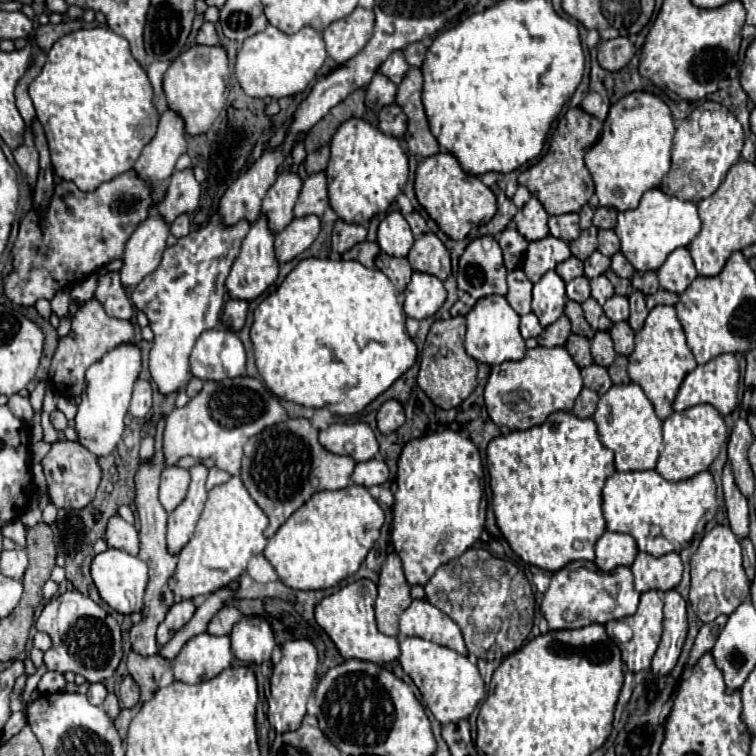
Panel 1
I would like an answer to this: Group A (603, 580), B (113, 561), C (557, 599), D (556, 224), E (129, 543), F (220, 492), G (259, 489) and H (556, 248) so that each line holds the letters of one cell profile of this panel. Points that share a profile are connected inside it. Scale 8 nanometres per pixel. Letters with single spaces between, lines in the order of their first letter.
A C
B
D
E
F
G
H

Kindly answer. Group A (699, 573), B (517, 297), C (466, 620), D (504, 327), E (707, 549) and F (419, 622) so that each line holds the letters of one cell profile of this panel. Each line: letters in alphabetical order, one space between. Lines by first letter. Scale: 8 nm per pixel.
A E
B
C
D
F

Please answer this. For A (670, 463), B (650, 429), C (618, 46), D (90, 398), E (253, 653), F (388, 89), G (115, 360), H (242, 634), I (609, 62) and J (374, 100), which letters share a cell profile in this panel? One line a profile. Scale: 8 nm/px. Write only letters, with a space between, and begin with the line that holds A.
A
B
C I
D G
E H
F J

